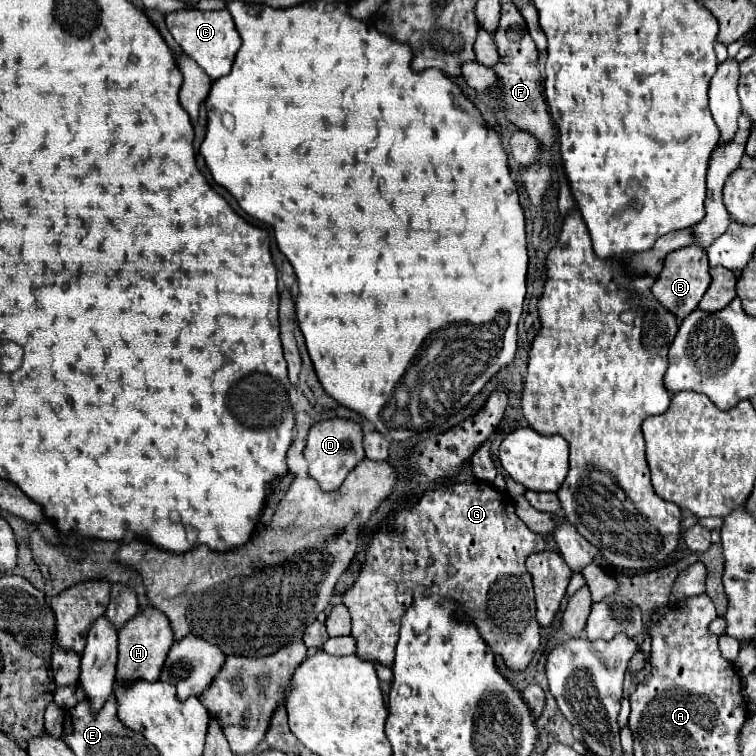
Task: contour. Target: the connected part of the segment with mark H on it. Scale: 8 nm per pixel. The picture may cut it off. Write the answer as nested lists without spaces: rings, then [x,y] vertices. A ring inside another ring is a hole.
[[[152,609],[150,617],[138,613],[136,619],[130,619],[118,631],[118,667],[116,667],[116,683],[130,685],[134,681],[158,681],[160,669],[164,665],[166,653],[172,647],[172,627],[170,621],[156,609]]]

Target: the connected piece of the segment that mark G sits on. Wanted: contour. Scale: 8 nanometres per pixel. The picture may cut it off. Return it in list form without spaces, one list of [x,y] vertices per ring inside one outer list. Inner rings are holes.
[[[454,483],[450,487],[436,487],[420,497],[414,509],[396,513],[394,531],[380,531],[368,545],[366,563],[344,595],[344,605],[352,617],[352,639],[356,641],[356,655],[362,661],[392,667],[394,649],[398,643],[400,617],[416,597],[442,595],[458,603],[456,619],[472,621],[480,631],[488,649],[502,657],[512,671],[524,671],[540,647],[540,625],[536,621],[536,605],[532,591],[532,577],[526,569],[526,557],[544,551],[544,539],[532,533],[514,513],[510,495],[494,489],[490,483]]]

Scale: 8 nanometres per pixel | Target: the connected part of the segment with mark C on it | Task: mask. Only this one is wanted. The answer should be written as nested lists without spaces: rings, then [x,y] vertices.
[[[180,9],[166,13],[166,27],[176,39],[176,43],[184,49],[186,55],[190,55],[208,75],[210,79],[220,79],[230,73],[230,67],[234,63],[234,55],[238,53],[242,39],[234,25],[232,15],[226,9],[220,11],[200,11],[200,9]]]

